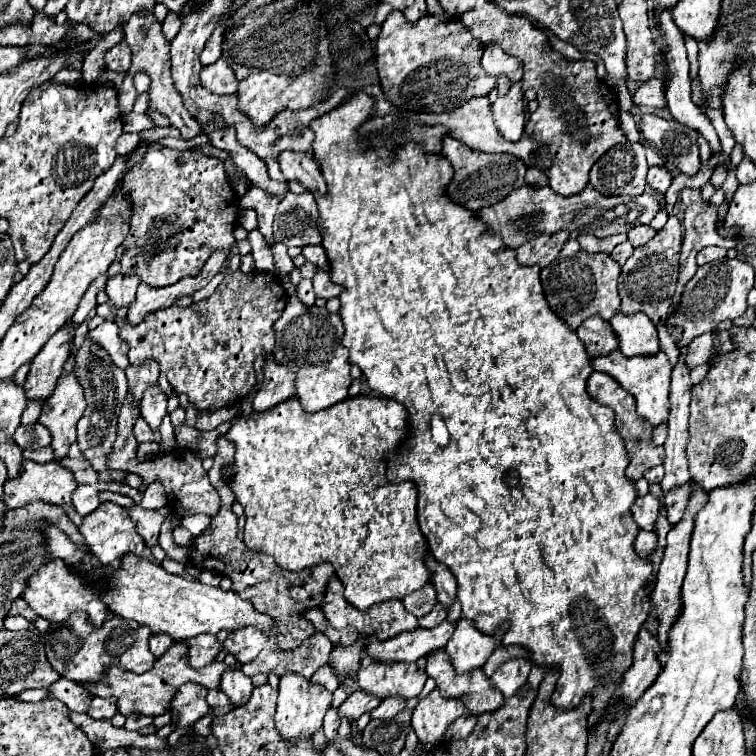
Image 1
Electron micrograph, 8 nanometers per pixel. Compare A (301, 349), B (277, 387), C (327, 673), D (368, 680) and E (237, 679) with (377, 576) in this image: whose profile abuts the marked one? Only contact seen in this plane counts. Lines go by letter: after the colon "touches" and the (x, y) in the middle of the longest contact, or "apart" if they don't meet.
A: touches (317, 411)
B: touches (273, 406)
C: apart
D: apart
E: apart

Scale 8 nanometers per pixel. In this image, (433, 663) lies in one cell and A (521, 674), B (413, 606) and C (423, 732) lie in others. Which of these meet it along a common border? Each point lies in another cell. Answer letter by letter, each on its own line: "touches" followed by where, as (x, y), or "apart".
A: touches (496, 687)
B: apart
C: touches (452, 697)

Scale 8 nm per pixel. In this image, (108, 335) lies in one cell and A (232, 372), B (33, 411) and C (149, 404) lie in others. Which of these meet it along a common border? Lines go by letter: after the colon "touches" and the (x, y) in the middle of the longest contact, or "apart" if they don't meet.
A: touches (119, 336)
B: apart
C: apart

